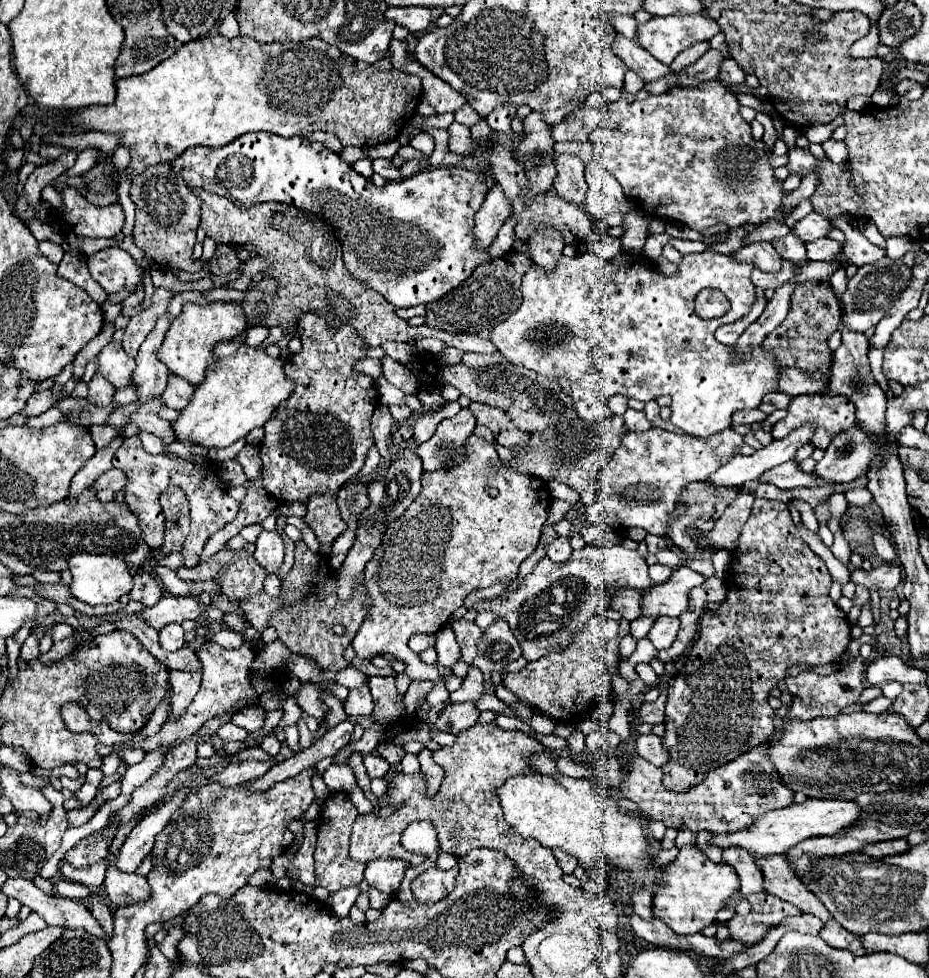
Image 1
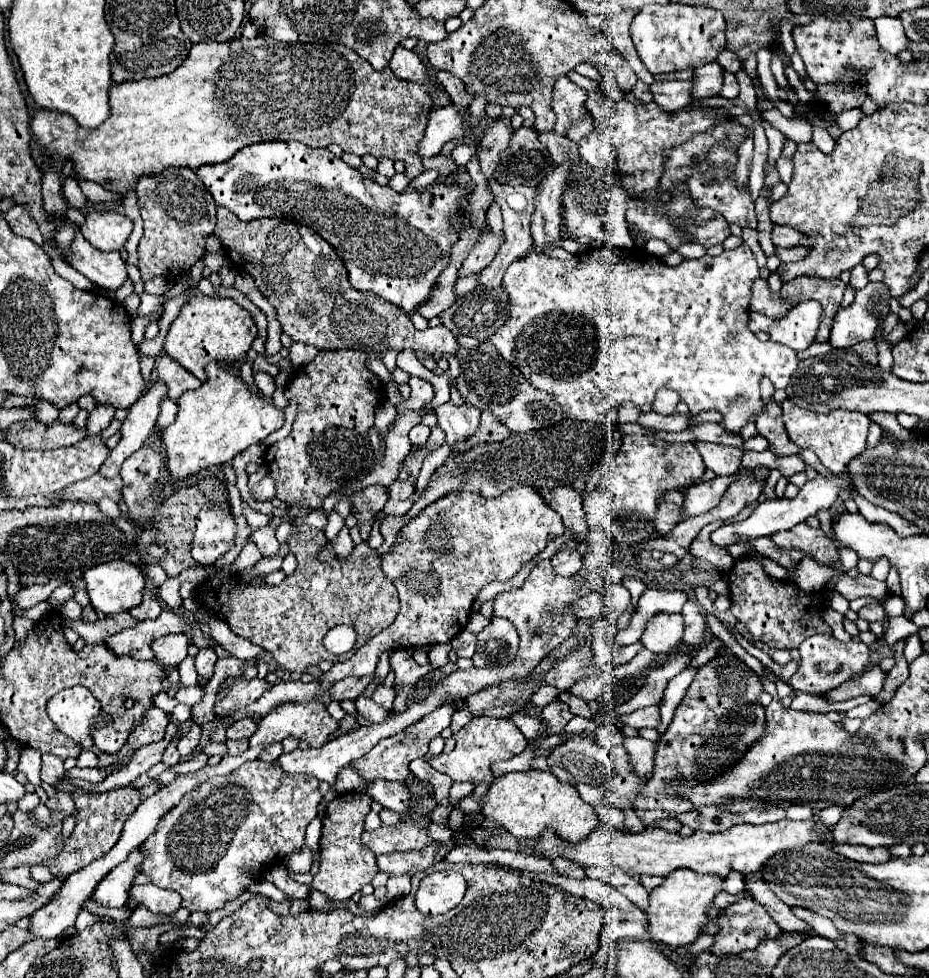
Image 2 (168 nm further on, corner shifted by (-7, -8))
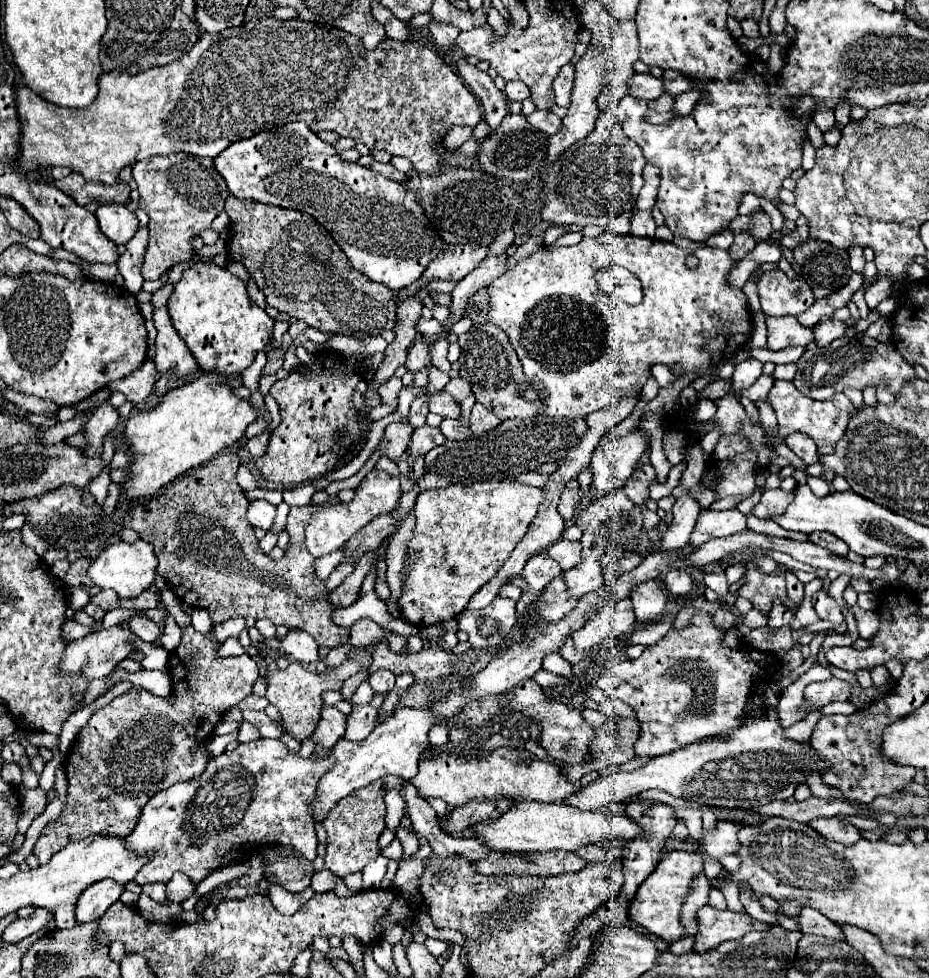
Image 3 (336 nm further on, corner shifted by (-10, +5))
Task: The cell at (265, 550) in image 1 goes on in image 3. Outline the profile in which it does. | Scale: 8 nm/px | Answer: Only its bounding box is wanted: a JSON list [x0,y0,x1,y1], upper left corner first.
[246,500,276,530]

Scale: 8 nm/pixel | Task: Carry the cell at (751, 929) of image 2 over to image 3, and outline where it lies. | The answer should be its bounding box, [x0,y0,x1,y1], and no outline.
[694,906,768,952]

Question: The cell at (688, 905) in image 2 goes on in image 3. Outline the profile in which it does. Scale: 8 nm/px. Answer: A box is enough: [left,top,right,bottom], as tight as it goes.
[628,852,702,942]

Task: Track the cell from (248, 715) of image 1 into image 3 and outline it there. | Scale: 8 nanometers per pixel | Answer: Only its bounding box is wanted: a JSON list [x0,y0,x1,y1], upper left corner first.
[214,714,238,736]

